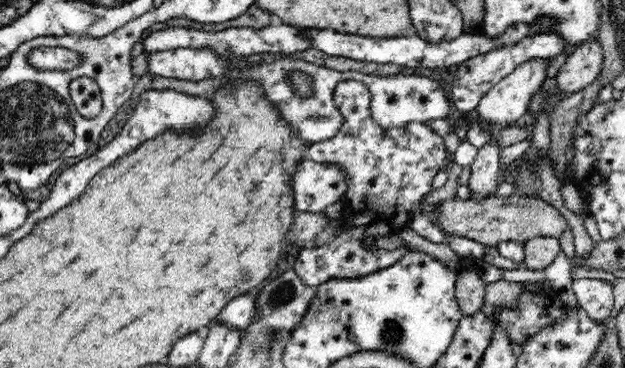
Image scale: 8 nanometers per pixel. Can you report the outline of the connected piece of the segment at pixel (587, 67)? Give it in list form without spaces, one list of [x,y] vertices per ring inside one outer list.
[[[597,39],[577,46],[564,58],[554,74],[559,92],[575,94],[595,83],[601,75],[604,59],[602,45]]]

